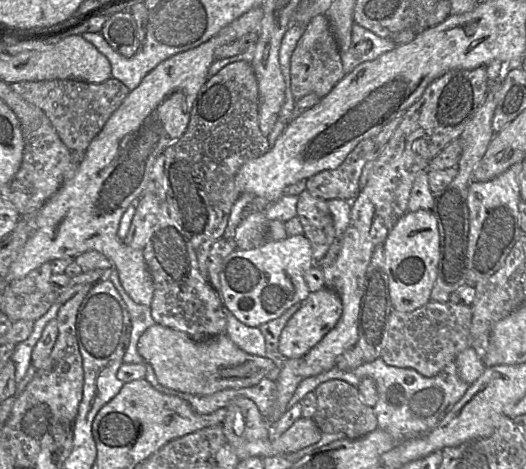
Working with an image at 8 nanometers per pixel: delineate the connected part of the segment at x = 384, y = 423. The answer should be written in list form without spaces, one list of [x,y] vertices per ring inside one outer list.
[[[377,358],[371,362],[364,362],[354,370],[341,370],[335,366],[324,373],[305,378],[299,383],[288,408],[301,402],[307,393],[314,391],[323,382],[341,379],[357,387],[364,377],[370,377],[376,383],[378,401],[373,410],[377,417],[378,428],[389,433],[397,441],[416,438],[433,429],[464,396],[470,386],[460,378],[454,362],[437,375],[425,377],[412,368],[387,365],[382,358]]]

